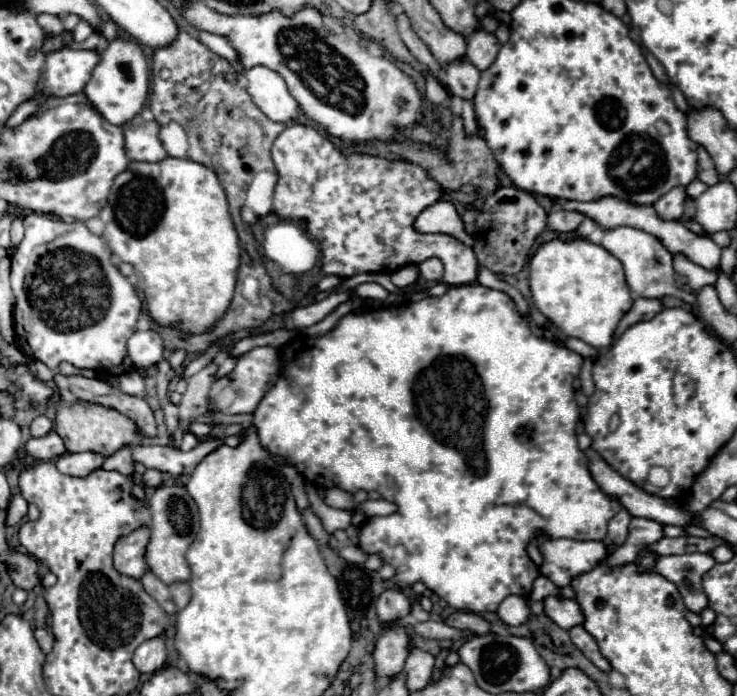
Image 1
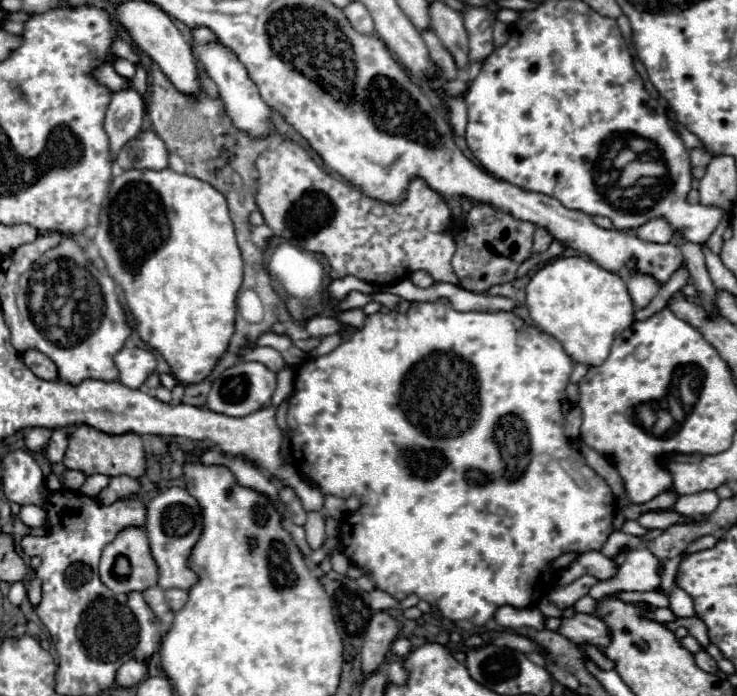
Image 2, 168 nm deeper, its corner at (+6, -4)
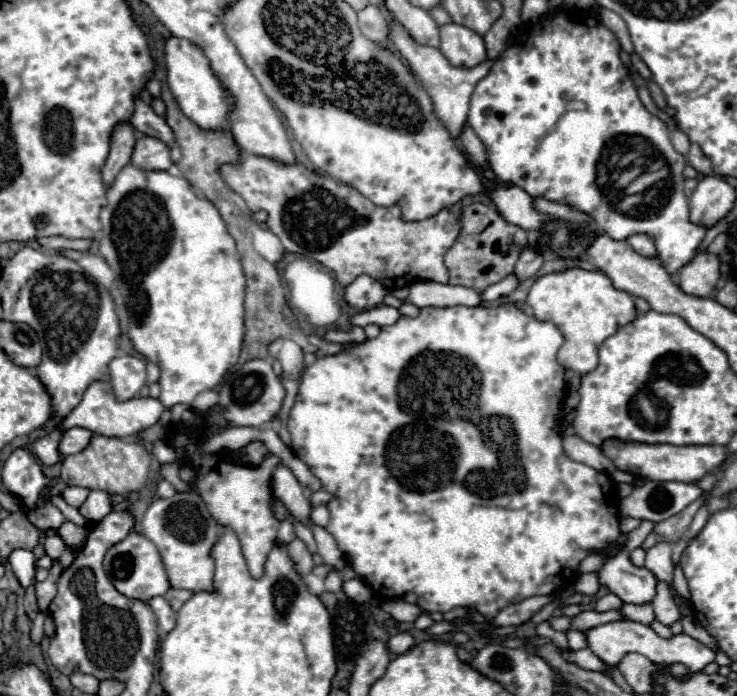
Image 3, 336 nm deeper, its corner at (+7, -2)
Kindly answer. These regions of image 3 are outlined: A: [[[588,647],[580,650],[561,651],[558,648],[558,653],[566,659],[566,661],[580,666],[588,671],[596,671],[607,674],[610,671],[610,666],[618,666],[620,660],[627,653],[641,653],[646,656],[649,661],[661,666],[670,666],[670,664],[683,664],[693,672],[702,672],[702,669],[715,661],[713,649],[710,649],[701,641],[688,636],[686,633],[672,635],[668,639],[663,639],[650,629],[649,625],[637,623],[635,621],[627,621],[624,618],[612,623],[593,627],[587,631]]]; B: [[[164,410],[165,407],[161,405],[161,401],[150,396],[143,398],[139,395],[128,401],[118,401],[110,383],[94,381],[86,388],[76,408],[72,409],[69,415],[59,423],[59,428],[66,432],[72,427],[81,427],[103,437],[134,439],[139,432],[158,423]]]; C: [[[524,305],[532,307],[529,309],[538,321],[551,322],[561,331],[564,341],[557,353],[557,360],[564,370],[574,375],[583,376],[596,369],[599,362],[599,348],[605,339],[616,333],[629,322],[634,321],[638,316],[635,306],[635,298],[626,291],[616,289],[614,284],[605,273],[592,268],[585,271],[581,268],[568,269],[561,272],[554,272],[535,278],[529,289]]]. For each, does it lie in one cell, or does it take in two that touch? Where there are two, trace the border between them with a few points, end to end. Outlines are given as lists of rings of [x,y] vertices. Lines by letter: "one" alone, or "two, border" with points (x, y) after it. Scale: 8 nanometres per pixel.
A: two, border (587, 647), (598, 657), (609, 666)
B: one
C: one

